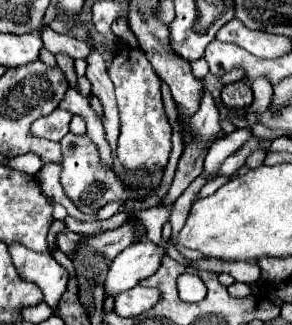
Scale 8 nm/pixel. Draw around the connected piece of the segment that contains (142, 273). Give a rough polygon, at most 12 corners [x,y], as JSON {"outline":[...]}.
{"outline":[[128,246],[108,268],[104,294],[118,296],[158,270],[162,248]]}

